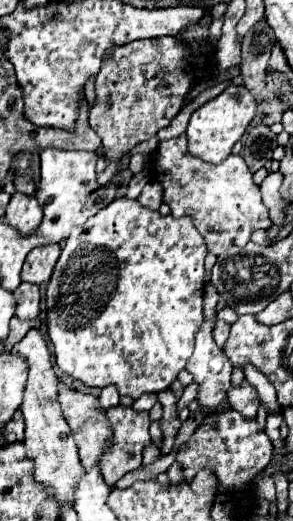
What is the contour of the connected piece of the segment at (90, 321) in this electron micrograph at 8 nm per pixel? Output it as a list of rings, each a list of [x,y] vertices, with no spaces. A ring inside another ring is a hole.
[[[118,198],[110,202],[106,208],[102,208],[96,216],[92,216],[84,226],[76,228],[70,238],[66,240],[66,246],[60,254],[60,260],[54,268],[54,274],[48,282],[46,290],[46,320],[48,320],[48,336],[54,344],[54,356],[56,366],[72,376],[74,380],[84,382],[86,386],[94,388],[106,388],[114,384],[120,392],[120,396],[140,398],[146,392],[162,392],[170,388],[170,384],[178,378],[178,374],[186,368],[192,352],[194,352],[194,334],[200,328],[204,316],[202,316],[202,296],[204,296],[204,258],[208,250],[204,244],[204,238],[194,228],[192,218],[174,218],[174,216],[162,216],[160,212],[152,212],[138,204],[138,200],[130,198]]]

